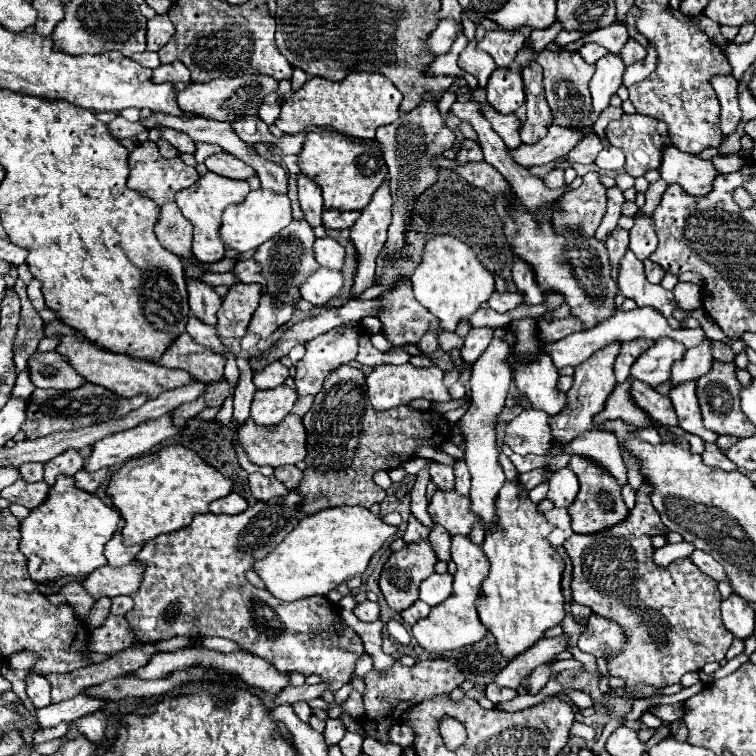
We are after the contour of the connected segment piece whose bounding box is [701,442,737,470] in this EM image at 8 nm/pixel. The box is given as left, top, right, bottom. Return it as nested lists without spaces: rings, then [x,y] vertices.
[[[705,442],[705,452],[701,454],[701,458],[707,466],[713,466],[713,468],[721,468],[721,470],[735,470],[737,468],[725,454],[719,452],[719,448],[715,444],[709,444],[709,442]]]

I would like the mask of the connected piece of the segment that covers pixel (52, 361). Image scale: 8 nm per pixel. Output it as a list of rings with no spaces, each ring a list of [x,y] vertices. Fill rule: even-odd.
[[[35,352],[27,360],[29,378],[37,388],[53,388],[53,390],[75,390],[85,384],[63,356],[57,352]]]

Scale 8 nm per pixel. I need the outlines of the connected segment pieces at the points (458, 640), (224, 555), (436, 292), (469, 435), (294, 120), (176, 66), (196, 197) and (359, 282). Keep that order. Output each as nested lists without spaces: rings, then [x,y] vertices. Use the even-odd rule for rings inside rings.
[[[451,536],[451,556],[457,564],[457,572],[453,574],[453,596],[449,596],[439,606],[433,606],[429,616],[421,618],[413,628],[411,634],[417,640],[417,644],[427,650],[429,654],[443,654],[449,650],[457,650],[469,644],[475,644],[485,638],[487,628],[481,624],[475,602],[481,590],[481,582],[485,580],[489,572],[489,562],[483,550],[473,544],[467,536]]]
[[[289,492],[281,500],[257,502],[241,514],[197,514],[187,528],[157,536],[157,540],[149,540],[149,544],[145,544],[137,554],[137,560],[145,564],[145,574],[139,592],[131,596],[135,606],[125,616],[131,626],[137,628],[137,640],[169,640],[175,636],[227,638],[239,644],[245,652],[271,662],[281,672],[299,672],[303,676],[317,674],[329,686],[327,690],[335,694],[345,682],[349,682],[355,662],[363,654],[363,642],[359,634],[341,622],[339,610],[329,604],[325,596],[281,602],[271,592],[257,590],[245,580],[245,572],[251,570],[253,562],[271,554],[273,548],[293,530],[297,524],[293,518],[299,512],[299,504],[301,496],[297,492]]]
[[[435,236],[427,242],[425,254],[421,260],[421,266],[415,270],[413,278],[413,294],[415,300],[425,306],[437,320],[439,328],[437,332],[427,332],[419,342],[417,348],[423,354],[433,354],[439,350],[439,334],[441,332],[455,332],[457,326],[463,320],[469,320],[483,302],[489,300],[489,296],[495,292],[495,280],[493,274],[483,268],[483,264],[475,258],[471,248],[453,238],[453,236]]]
[[[495,328],[493,340],[489,348],[481,354],[481,358],[473,364],[471,372],[471,406],[467,414],[457,422],[463,430],[465,444],[467,444],[467,466],[471,472],[471,510],[475,516],[479,516],[485,524],[493,524],[497,520],[495,516],[495,498],[505,484],[505,474],[497,462],[499,448],[495,440],[495,416],[505,406],[505,398],[509,394],[511,384],[511,370],[505,362],[511,348],[501,340],[501,328]]]
[[[351,72],[341,82],[331,82],[327,78],[309,78],[305,86],[293,92],[281,104],[281,116],[275,120],[275,126],[285,134],[301,134],[311,126],[331,126],[337,132],[361,140],[373,140],[379,126],[391,124],[399,118],[401,92],[379,74]]]
[[[171,62],[171,64],[161,64],[159,68],[155,68],[151,80],[155,84],[161,84],[161,82],[179,84],[179,82],[191,82],[191,76],[189,76],[189,70],[185,68],[185,64]]]
[[[213,172],[201,176],[191,188],[177,192],[175,202],[181,208],[183,216],[193,224],[193,254],[197,256],[197,260],[205,264],[213,264],[225,258],[225,244],[221,244],[219,238],[223,210],[229,204],[239,204],[241,200],[245,200],[247,194],[249,194],[249,184],[245,180],[231,180],[225,176],[217,176]]]
[[[385,182],[373,196],[371,204],[361,212],[361,218],[351,228],[351,242],[357,252],[357,270],[353,278],[351,296],[357,298],[373,284],[375,258],[383,250],[387,240],[387,226],[391,224],[391,204],[389,182]]]

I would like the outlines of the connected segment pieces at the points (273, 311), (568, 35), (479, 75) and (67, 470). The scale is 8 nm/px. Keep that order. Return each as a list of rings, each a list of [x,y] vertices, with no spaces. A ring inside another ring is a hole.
[[[263,292],[259,308],[255,310],[247,332],[257,334],[259,338],[269,338],[277,328],[281,328],[291,320],[295,310],[311,310],[311,308],[313,306],[305,300],[297,300],[293,304],[277,304],[267,292]]]
[[[562,30],[557,37],[555,38],[554,42],[560,46],[565,46],[569,43],[576,42],[586,34],[581,30],[574,30],[574,31],[567,31]]]
[[[471,40],[467,44],[467,48],[461,52],[459,56],[459,68],[463,68],[465,72],[469,72],[471,76],[475,76],[479,80],[479,86],[485,88],[487,78],[491,76],[491,72],[497,68],[493,64],[493,58],[481,50],[477,50],[477,40]]]
[[[67,450],[61,456],[57,456],[45,464],[45,478],[43,480],[47,482],[47,486],[53,486],[55,478],[59,474],[73,476],[81,468],[83,468],[83,458],[77,454],[77,450]]]

